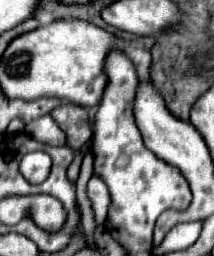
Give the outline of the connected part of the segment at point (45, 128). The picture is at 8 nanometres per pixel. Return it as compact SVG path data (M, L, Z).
M42 116L34 122L30 122L24 132L32 138L36 138L38 142L44 142L44 144L52 144L52 146L64 146L66 142L66 136L64 132L58 128L58 124L54 122L52 116Z

